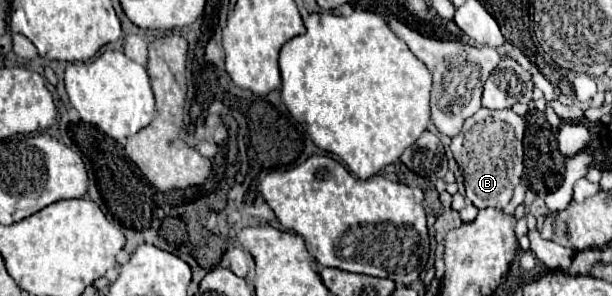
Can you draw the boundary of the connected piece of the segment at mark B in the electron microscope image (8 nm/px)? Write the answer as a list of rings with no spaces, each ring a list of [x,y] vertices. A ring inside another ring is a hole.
[[[481,107],[471,119],[465,121],[461,133],[453,137],[451,151],[465,179],[467,199],[477,209],[503,209],[509,203],[513,187],[523,175],[523,133],[525,121],[511,109],[491,111]]]

